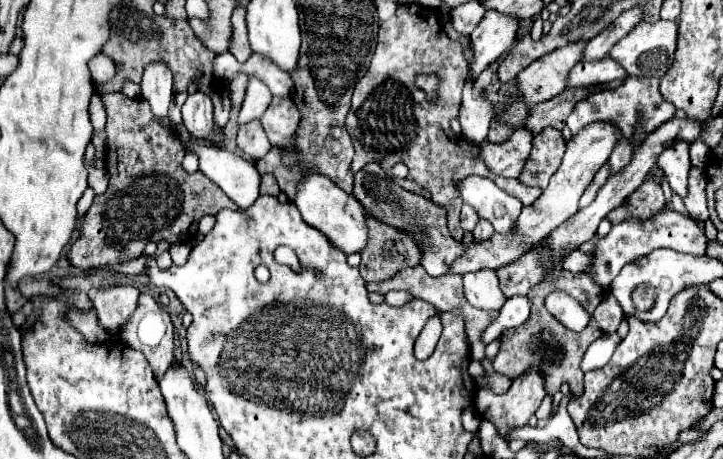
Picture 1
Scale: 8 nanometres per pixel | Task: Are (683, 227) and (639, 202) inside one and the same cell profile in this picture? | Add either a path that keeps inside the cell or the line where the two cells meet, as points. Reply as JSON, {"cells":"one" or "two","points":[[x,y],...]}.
{"cells":"two","points":[[613,225],[622,222],[622,220],[633,217],[637,217],[637,219],[651,218],[653,215],[656,215],[662,208],[668,206]]}

